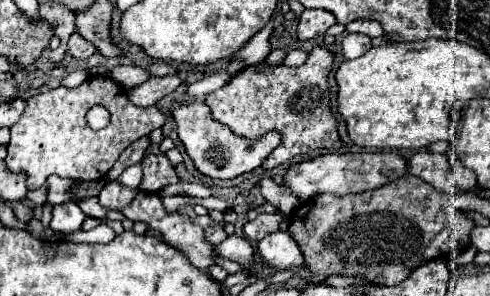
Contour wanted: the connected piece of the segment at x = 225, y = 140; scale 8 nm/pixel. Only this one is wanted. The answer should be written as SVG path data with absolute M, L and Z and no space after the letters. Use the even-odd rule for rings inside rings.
M195 101L191 105L179 107L173 113L173 119L177 123L177 131L179 131L179 139L185 145L187 155L193 159L195 167L203 173L209 175L213 179L235 179L243 173L253 171L255 167L259 167L265 157L271 153L271 149L277 147L279 143L279 135L277 133L269 133L257 141L253 139L239 139L235 137L229 127L217 123L209 111L209 107L203 101Z

